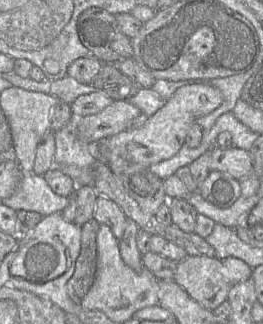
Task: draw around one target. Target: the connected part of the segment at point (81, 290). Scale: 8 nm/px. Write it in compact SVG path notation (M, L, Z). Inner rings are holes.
M95 218L82 225L80 254L75 263L74 273L66 285L69 297L79 305L95 279L99 226L100 224Z

